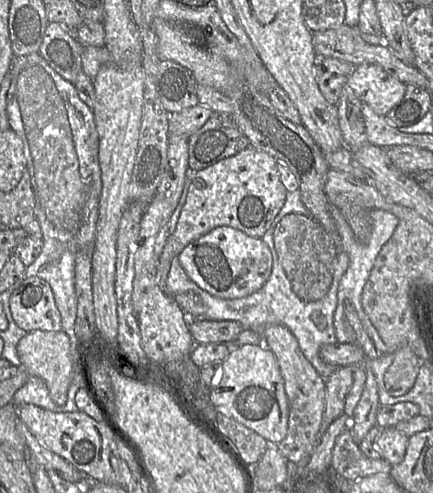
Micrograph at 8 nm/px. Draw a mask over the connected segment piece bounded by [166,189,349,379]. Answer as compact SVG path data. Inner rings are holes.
M299 189L292 193L288 192L284 206L262 237L262 240L267 244L272 253L273 267L269 279L259 291L244 298L237 299L224 299L213 296L209 292L201 289L188 277L182 268L178 257L175 257L171 262L169 274L166 281L167 292L170 295L180 294L184 292L195 292L200 295L206 306L206 312L203 319L236 321L239 322L244 327L244 329L251 329L260 334L264 328L269 325L283 325L287 327L297 339L299 347L306 359L312 364L316 371L324 379L326 379L339 366L334 366L324 362L320 356L320 349L323 345L338 343L336 336L337 328L334 327L334 313L338 303L337 288L341 276L344 274L348 267L349 257L346 252L339 252L337 254L332 286L322 299L314 302L309 302L304 301L296 295L276 253L274 246L274 229L282 220L282 218L288 214L301 214L307 216L307 213L310 212L302 202L301 192Z

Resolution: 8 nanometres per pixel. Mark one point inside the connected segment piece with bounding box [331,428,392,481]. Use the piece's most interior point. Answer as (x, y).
(347, 459)

